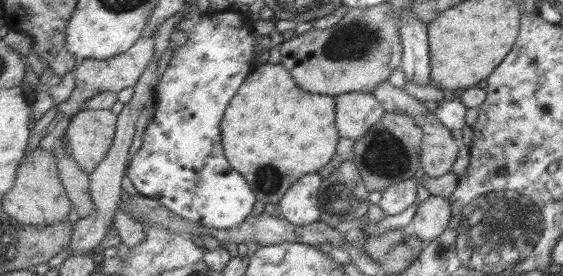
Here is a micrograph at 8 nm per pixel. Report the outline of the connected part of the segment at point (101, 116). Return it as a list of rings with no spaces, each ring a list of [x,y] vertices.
[[[83,109],[69,124],[68,136],[76,161],[89,173],[107,159],[115,144],[115,137],[119,131],[119,115],[112,109],[88,110]]]

